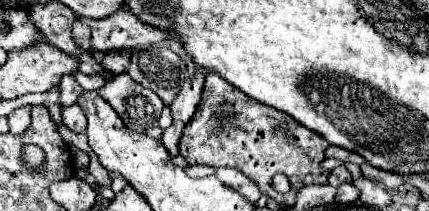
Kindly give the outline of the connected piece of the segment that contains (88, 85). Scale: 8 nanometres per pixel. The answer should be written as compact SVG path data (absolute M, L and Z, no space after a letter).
M76 72L76 80L84 90L100 90L108 82L108 78L104 74L86 76L86 74L80 74L80 72Z

